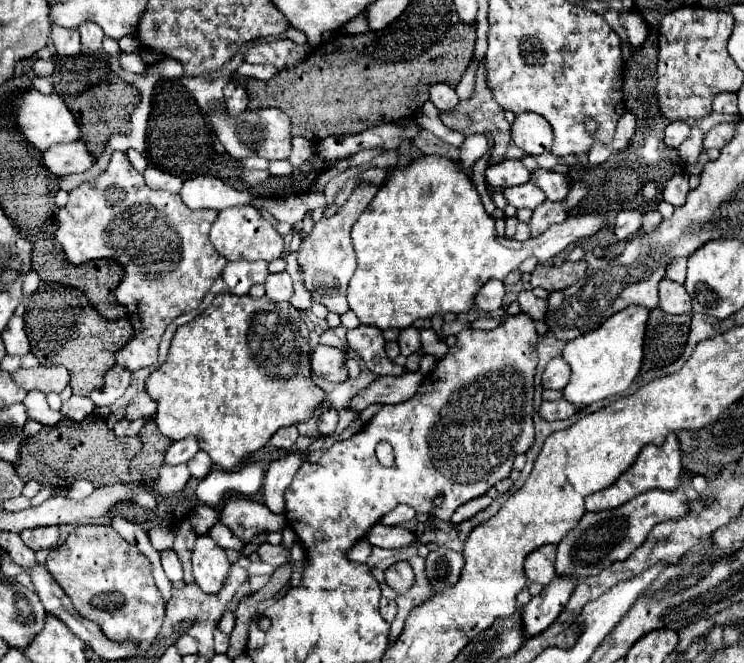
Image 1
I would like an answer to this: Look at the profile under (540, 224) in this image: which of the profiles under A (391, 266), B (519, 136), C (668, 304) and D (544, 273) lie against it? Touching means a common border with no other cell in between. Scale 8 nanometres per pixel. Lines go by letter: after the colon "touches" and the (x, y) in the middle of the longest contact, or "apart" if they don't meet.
A: touches (548, 227)
B: apart
C: apart
D: apart

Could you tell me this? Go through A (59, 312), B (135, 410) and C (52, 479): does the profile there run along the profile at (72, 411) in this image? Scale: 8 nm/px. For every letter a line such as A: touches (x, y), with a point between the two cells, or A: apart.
A: touches (80, 395)
B: apart
C: touches (73, 420)

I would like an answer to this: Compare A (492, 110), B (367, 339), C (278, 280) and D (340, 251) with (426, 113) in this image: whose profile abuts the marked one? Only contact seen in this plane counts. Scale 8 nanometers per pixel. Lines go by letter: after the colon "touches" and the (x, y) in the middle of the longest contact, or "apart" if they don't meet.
A: touches (450, 128)
B: apart
C: apart
D: apart

